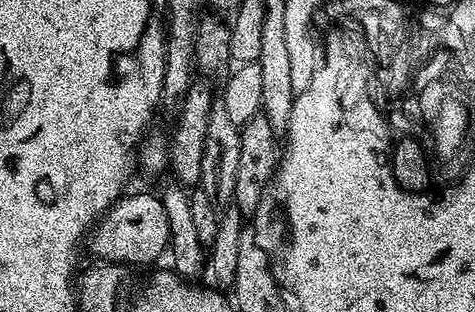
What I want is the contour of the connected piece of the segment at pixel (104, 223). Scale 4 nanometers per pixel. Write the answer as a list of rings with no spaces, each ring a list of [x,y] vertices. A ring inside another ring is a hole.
[[[135,192],[119,197],[117,203],[99,219],[93,229],[91,252],[99,262],[109,264],[151,264],[164,259],[171,243],[169,218],[165,218],[165,206],[158,195],[151,192]]]

